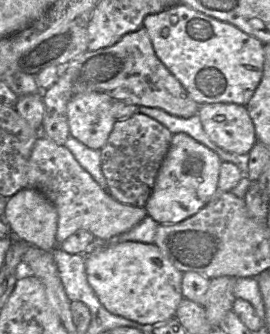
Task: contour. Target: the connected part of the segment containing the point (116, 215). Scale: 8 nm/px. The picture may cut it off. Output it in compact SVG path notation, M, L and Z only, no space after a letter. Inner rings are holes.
M43 134L33 146L27 177L28 188L40 191L57 210L58 245L79 229L89 231L95 238L109 240L129 231L147 216L144 207L117 201L93 179L64 145L56 144Z

